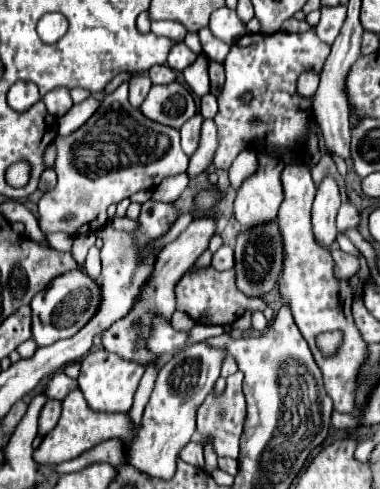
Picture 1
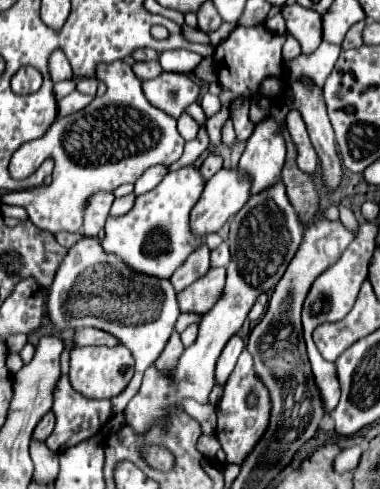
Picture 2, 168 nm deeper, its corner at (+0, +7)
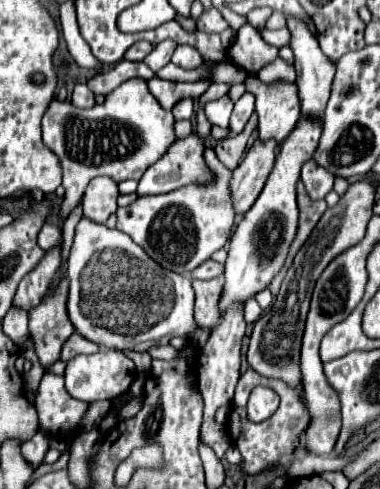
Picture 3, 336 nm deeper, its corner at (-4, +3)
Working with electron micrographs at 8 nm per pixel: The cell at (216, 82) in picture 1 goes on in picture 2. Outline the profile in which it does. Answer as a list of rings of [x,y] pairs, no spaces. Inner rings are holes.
[[[184,23],[182,25],[182,31],[185,38],[190,42],[210,44],[209,36],[199,28],[191,28]]]

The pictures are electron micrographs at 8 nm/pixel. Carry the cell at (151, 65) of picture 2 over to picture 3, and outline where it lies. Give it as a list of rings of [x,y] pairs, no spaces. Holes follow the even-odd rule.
[[[170,40],[160,42],[160,44],[158,44],[158,46],[154,46],[154,50],[144,58],[144,64],[146,64],[146,66],[150,66],[154,72],[156,72],[156,70],[160,70],[162,66],[166,66],[166,64],[170,62],[170,56],[172,56],[174,48],[176,48],[176,44],[174,44],[174,42],[170,42]]]

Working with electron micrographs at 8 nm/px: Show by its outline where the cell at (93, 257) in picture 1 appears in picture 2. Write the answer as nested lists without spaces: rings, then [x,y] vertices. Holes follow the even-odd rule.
[[[96,192],[94,196],[90,196],[90,200],[86,200],[84,226],[82,226],[86,236],[96,236],[100,232],[98,228],[104,228],[112,202],[114,202],[112,192]]]

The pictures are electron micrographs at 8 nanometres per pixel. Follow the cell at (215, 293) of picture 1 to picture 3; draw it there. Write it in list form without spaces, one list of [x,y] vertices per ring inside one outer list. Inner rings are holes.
[[[222,276],[212,280],[192,280],[192,288],[196,294],[194,304],[194,320],[200,328],[214,328],[218,324],[218,300],[222,292]]]

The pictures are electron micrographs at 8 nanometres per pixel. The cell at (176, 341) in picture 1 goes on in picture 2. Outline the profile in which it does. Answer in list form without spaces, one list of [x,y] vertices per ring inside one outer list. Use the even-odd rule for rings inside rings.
[[[82,236],[68,250],[50,286],[46,310],[56,330],[78,330],[86,326],[98,328],[118,338],[118,342],[128,346],[128,350],[132,352],[138,374],[132,376],[122,394],[110,400],[114,406],[112,416],[120,414],[130,402],[130,398],[138,392],[144,370],[152,366],[154,360],[160,356],[180,316],[176,290],[170,280],[160,280],[156,276],[132,270],[122,262],[120,256],[108,254],[102,248],[100,240],[94,236]]]

